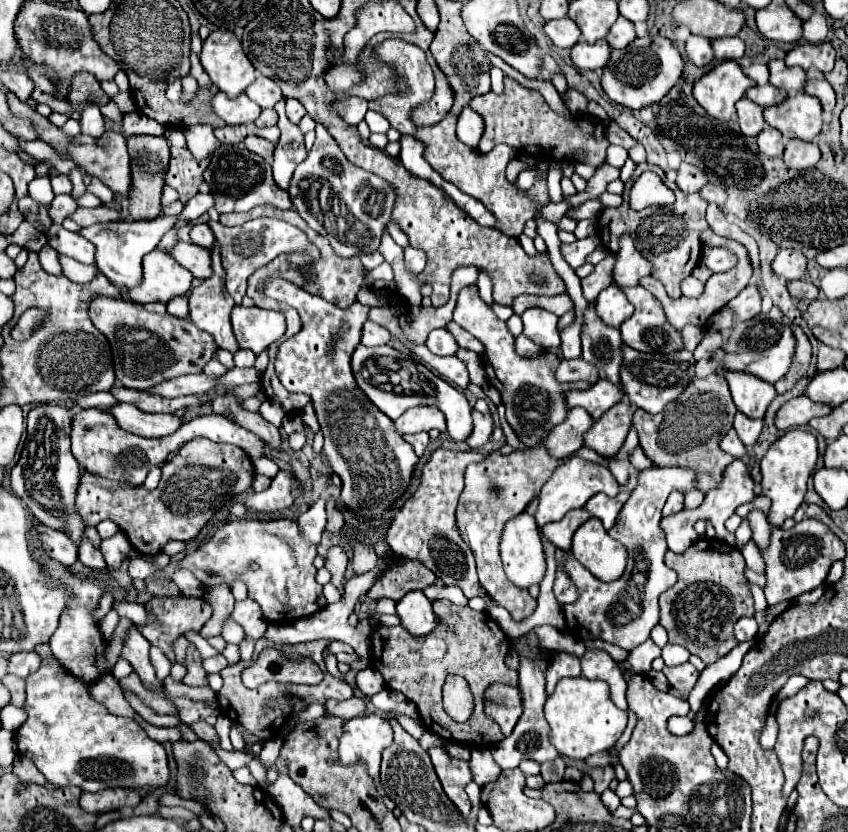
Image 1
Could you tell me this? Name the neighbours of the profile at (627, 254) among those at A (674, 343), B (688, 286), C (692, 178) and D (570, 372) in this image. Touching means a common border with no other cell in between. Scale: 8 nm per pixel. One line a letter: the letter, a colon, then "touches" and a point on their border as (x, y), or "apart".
A: touches (629, 286)
B: apart
C: apart
D: apart

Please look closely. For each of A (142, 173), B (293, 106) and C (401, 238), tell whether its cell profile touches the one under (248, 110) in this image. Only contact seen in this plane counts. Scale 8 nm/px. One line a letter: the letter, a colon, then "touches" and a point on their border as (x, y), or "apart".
A: apart
B: apart
C: apart

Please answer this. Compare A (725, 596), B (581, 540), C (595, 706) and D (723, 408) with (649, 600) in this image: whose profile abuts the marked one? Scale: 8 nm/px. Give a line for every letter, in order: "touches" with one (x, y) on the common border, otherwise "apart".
A: touches (670, 587)
B: touches (592, 573)
C: apart
D: touches (680, 467)

